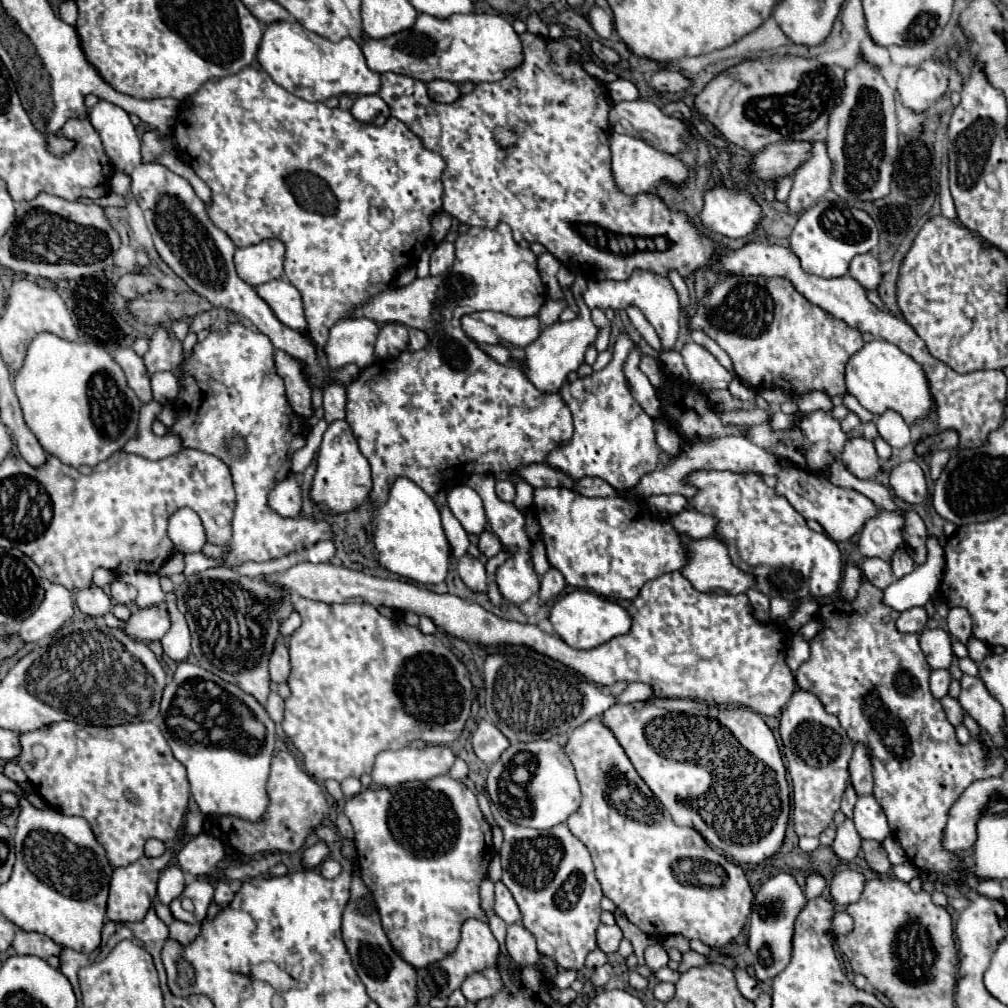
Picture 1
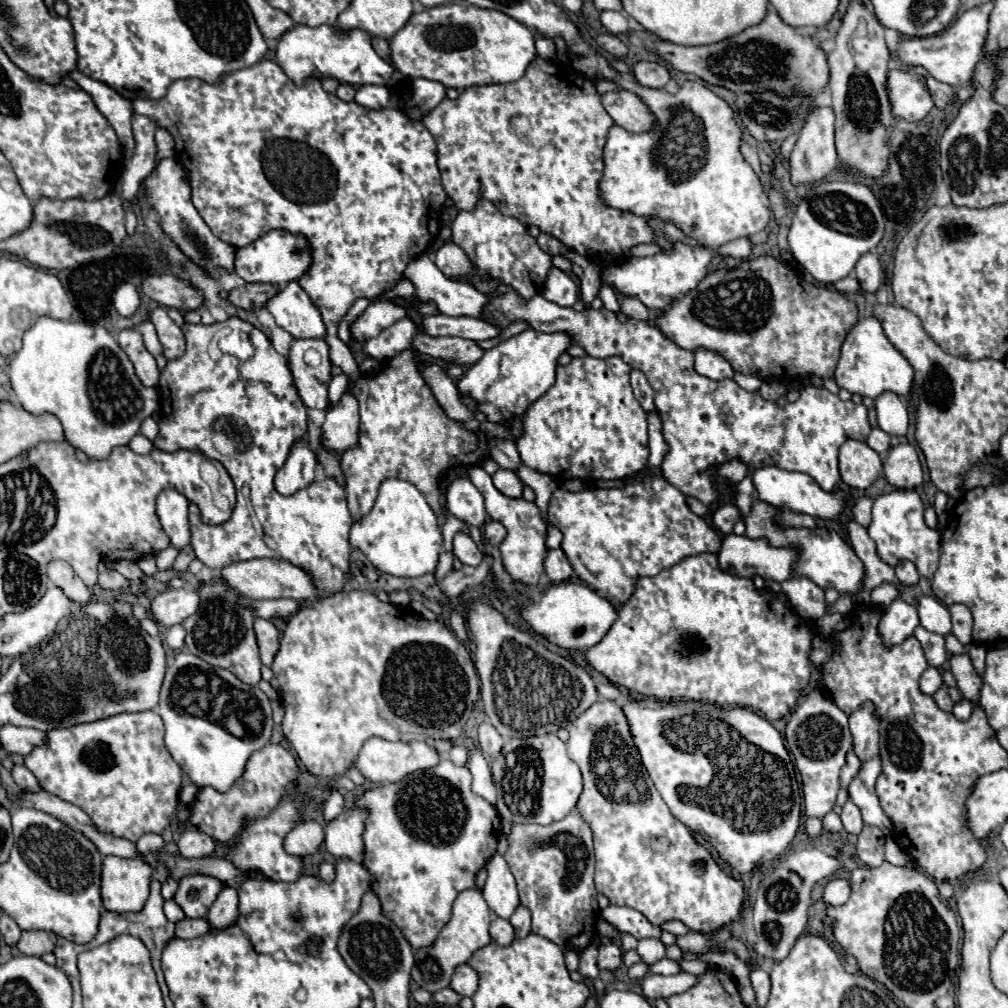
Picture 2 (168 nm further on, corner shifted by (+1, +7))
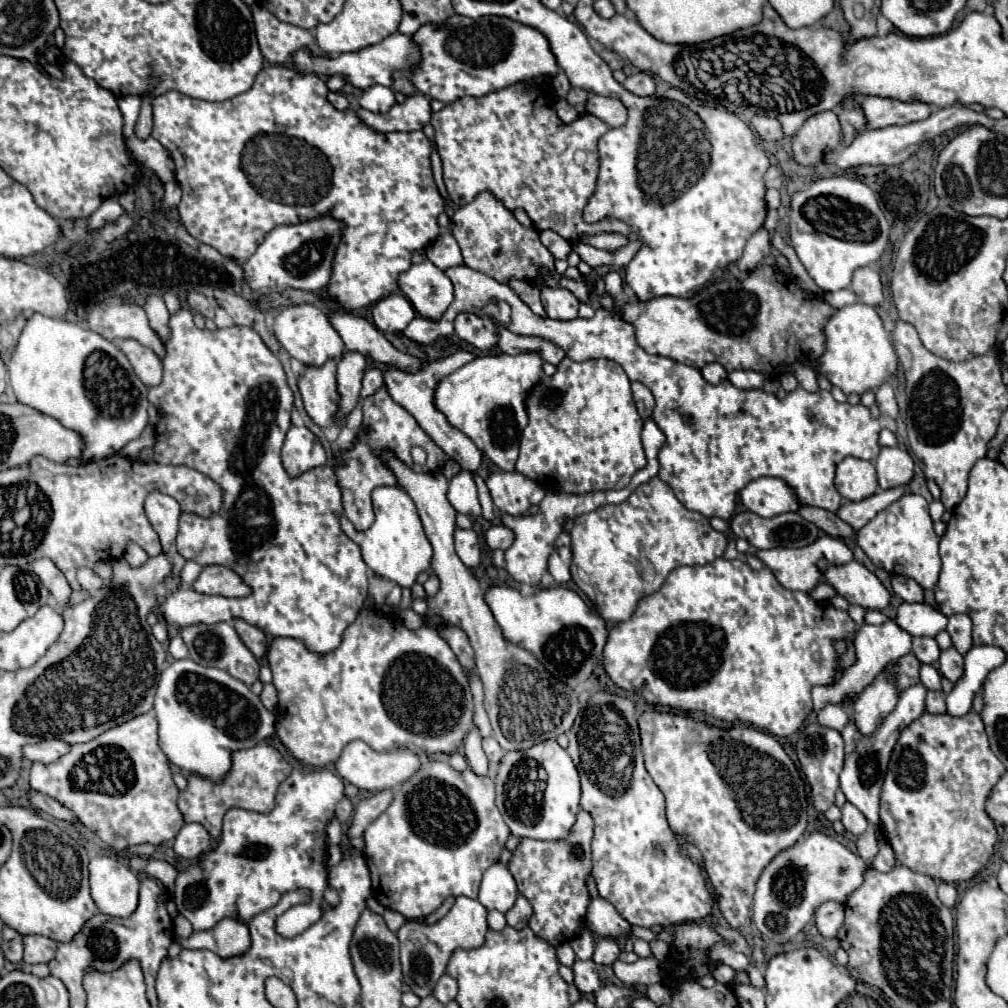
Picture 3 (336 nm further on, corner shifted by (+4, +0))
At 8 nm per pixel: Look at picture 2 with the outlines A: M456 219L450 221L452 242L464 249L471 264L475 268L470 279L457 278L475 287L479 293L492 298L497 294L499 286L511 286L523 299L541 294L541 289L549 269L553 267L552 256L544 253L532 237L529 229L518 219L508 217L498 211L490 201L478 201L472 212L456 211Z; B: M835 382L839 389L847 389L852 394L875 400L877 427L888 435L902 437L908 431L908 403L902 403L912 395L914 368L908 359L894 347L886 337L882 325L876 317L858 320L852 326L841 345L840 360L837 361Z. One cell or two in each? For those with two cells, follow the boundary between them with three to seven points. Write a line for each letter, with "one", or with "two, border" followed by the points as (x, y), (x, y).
A: one
B: two, border (904, 397), (887, 390), (874, 399)

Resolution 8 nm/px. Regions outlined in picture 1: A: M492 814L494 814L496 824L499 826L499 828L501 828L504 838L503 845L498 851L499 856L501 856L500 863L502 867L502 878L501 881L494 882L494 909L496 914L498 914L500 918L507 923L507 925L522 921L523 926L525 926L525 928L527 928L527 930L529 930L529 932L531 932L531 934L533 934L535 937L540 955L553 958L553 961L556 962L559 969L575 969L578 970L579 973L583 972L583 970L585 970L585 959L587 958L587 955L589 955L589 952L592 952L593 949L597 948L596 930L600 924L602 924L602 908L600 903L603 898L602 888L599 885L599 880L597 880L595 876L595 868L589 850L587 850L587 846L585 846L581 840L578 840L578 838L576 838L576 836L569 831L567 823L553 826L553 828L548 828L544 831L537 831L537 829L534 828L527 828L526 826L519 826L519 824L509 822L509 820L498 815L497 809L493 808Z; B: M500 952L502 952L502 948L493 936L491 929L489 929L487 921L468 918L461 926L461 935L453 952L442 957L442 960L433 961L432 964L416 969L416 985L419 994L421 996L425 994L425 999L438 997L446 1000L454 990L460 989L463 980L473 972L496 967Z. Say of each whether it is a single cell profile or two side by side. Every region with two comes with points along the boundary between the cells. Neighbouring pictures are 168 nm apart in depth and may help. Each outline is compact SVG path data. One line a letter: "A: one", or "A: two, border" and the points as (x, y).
A: two, border (501, 880), (514, 899), (522, 920)
B: one

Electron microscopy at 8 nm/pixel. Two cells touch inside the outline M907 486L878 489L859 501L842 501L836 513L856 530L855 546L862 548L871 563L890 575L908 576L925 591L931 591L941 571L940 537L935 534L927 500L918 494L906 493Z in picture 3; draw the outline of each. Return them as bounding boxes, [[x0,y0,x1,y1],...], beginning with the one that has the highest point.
[[836,486,907,530],[855,493,941,591]]

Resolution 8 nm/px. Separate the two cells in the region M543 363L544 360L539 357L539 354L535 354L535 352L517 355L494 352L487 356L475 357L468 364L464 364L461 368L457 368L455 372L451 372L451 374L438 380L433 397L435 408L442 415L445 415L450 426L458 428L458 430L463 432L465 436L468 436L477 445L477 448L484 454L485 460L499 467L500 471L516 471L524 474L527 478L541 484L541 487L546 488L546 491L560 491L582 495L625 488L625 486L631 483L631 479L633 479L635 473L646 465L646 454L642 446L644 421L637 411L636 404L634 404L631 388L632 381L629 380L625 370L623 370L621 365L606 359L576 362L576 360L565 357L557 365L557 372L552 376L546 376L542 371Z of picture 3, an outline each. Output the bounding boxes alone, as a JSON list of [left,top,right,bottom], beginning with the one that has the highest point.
[[433,352,544,471],[516,357,646,494]]

